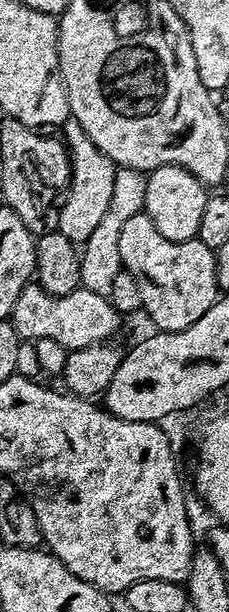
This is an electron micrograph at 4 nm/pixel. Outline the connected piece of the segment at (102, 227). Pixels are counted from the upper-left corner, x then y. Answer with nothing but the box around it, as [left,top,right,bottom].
[80,168,146,297]

